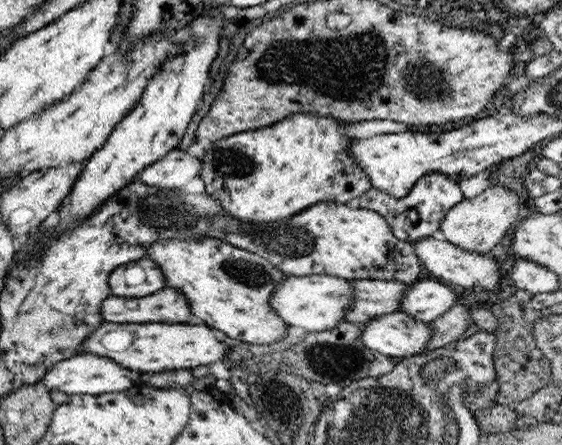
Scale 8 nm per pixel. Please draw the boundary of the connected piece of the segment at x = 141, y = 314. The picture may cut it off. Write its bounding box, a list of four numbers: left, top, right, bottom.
[100,288,192,324]

